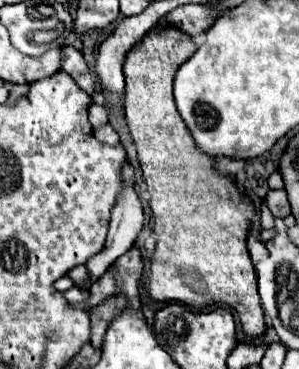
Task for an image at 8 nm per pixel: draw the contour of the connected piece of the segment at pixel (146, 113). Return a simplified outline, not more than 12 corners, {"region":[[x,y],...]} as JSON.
{"region":[[156,25],[124,61],[156,235],[148,291],[266,323],[252,201],[172,97],[196,49]]}

